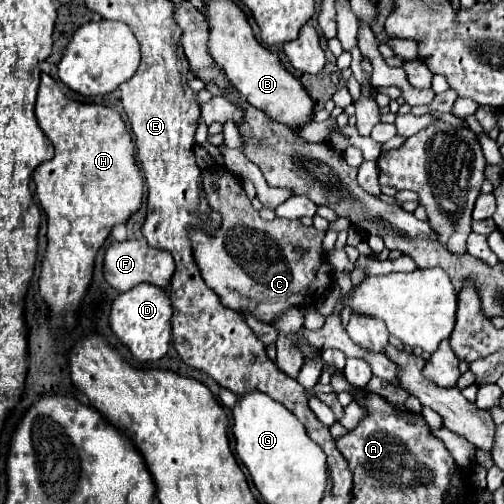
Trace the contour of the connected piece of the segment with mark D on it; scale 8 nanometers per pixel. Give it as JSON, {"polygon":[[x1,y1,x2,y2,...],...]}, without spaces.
{"polygon":[[141,283,131,291,121,293,113,301,109,325,111,331,117,335,117,339,129,349,131,357,139,363,147,363,147,361,157,361,167,353,171,341,171,315,173,307,169,303,169,295,155,285]]}

